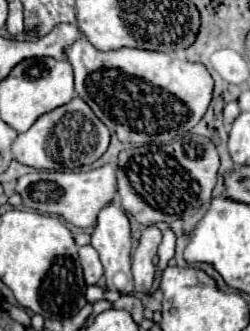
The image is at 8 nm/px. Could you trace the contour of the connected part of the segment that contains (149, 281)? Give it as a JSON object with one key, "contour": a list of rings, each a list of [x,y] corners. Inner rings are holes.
{"contour":[[[148,226],[142,232],[140,244],[132,254],[132,274],[134,274],[134,292],[148,292],[154,284],[156,268],[152,258],[156,256],[158,244],[162,240],[162,232],[156,226]]]}

